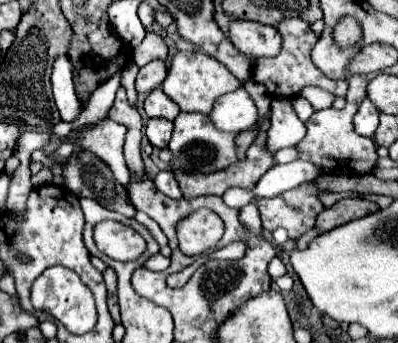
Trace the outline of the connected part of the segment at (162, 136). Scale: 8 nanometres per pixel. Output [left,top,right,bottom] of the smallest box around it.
[146,118,172,148]

